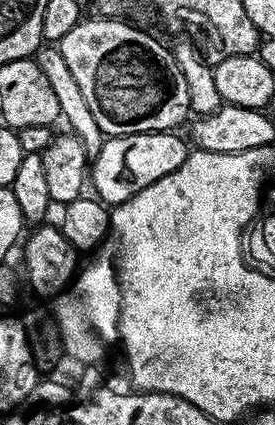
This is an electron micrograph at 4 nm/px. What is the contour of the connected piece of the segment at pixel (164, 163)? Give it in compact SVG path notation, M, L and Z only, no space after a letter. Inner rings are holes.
M169 131L104 138L103 147L95 154L89 167L89 183L92 188L95 186L94 194L108 205L118 205L153 185L153 181L172 175L189 154L188 140L184 136L183 139L179 133Z

